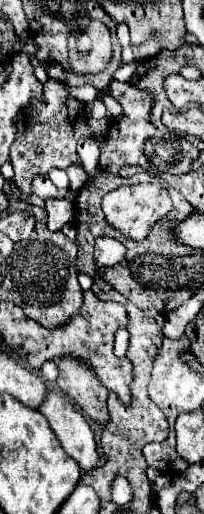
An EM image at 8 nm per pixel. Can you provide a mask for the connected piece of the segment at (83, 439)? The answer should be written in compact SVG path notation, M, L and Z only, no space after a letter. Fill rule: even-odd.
M48 389L46 399L38 411L48 419L52 431L56 433L62 449L76 459L82 471L90 471L98 463L94 433L86 417L58 391Z

